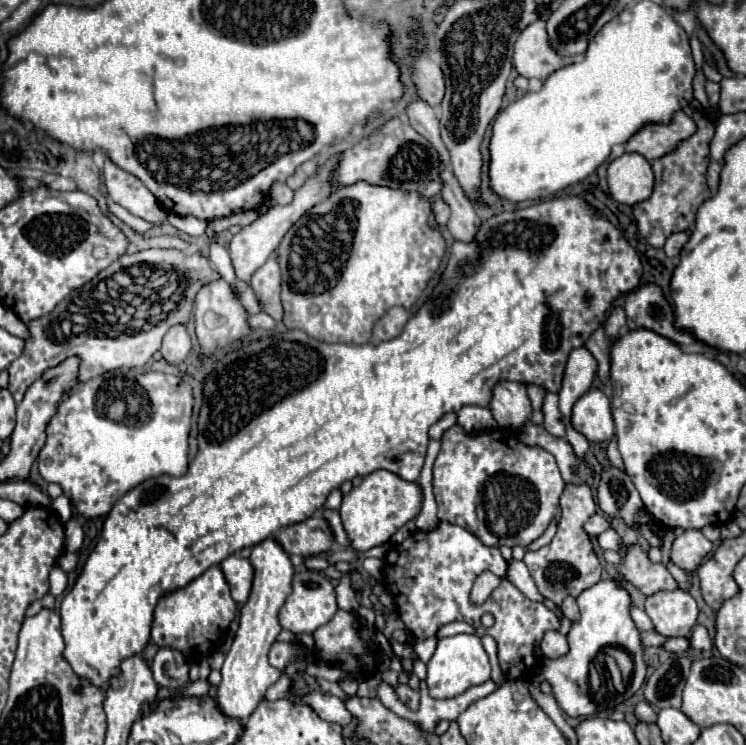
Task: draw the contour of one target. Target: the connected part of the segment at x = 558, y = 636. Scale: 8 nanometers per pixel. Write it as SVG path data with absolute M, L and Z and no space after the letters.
M546 631L546 635L542 637L542 653L548 657L548 659L556 659L556 657L562 657L568 653L568 643L566 643L566 637L558 631Z

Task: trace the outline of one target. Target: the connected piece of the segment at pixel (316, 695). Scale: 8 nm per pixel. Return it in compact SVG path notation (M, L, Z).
M310 691L308 695L292 695L290 697L296 697L300 703L304 705L310 705L320 719L324 721L330 721L330 723L338 723L338 725L346 725L350 723L352 715L348 713L348 709L344 707L344 701L330 695L330 693L322 693L322 691Z

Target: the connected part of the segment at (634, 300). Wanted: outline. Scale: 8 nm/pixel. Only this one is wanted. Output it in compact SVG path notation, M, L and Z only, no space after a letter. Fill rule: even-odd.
M646 285L640 287L632 293L626 295L626 319L628 319L628 329L650 329L666 339L670 339L672 343L680 345L684 353L700 353L700 349L704 347L706 351L714 353L716 359L722 365L730 363L730 357L718 349L712 349L704 343L696 343L696 339L686 333L686 331L678 331L674 327L674 311L672 305L664 299L660 287L656 285Z

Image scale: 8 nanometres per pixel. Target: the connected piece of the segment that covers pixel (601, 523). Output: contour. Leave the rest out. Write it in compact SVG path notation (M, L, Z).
M592 515L586 523L584 523L584 531L590 535L590 537L596 537L600 535L602 531L606 531L610 527L608 519L604 519L602 515Z

